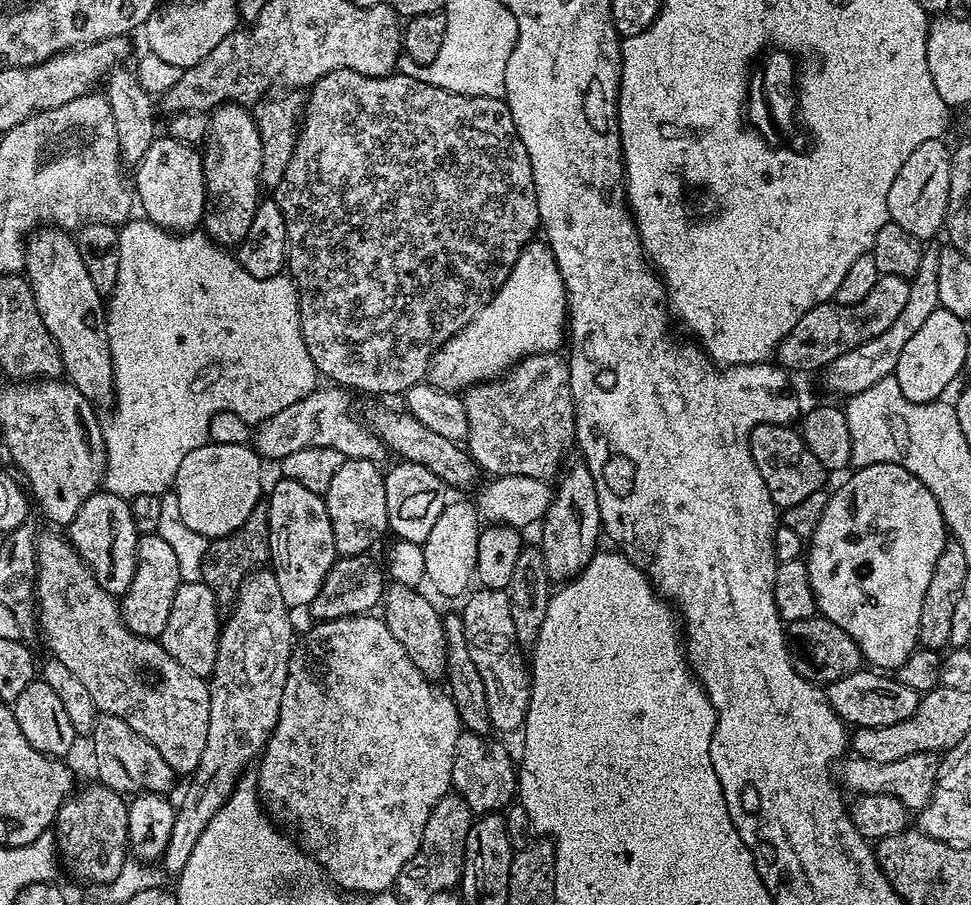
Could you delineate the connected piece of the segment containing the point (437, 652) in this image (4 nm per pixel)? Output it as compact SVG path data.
M389 583L384 589L382 599L382 619L384 625L402 642L402 650L418 666L418 670L426 679L433 682L443 681L446 670L446 634L444 633L444 616L439 612L422 591L415 587L407 588L405 585Z

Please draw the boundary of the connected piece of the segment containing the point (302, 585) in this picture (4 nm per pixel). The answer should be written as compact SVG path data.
M277 479L272 488L272 497L267 497L268 505L268 550L270 564L276 574L278 590L282 590L282 598L288 603L289 609L307 609L312 599L322 589L331 566L337 560L338 553L334 546L334 530L330 526L330 514L324 505L323 495L319 492L306 490L306 486L298 486L298 482Z

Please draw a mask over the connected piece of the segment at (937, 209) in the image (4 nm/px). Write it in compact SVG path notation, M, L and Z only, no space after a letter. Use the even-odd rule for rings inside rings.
M943 139L922 142L906 166L898 170L898 178L890 186L888 199L888 218L891 223L902 226L902 230L914 234L921 242L928 242L931 236L941 235L948 218L948 195L950 194L950 170L952 152L944 145Z

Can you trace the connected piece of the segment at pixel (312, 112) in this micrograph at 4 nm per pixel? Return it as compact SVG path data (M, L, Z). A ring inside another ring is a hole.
M339 68L330 74L326 74L321 80L317 80L311 85L304 102L304 114L300 131L296 138L296 149L294 158L290 158L290 166L286 166L286 174L282 174L282 182L274 190L274 199L278 210L282 210L282 218L286 222L286 238L288 239L288 263L286 265L287 275L296 284L296 293L300 296L300 329L302 338L306 342L306 350L310 350L310 358L314 362L317 373L324 376L325 381L339 386L345 390L357 388L360 392L373 392L376 396L392 396L403 394L414 385L421 383L429 375L432 367L432 356L440 349L454 334L458 334L467 326L472 319L494 298L494 294L506 282L510 270L514 270L514 262L518 262L520 251L537 235L540 228L540 215L538 214L538 198L536 197L536 187L534 186L534 174L532 173L532 163L526 154L526 146L522 146L522 138L518 138L518 130L514 126L514 118L508 109L507 100L499 96L463 96L457 92L448 92L444 88L439 88L433 84L422 82L415 75L399 76L367 76L358 74L354 70Z

